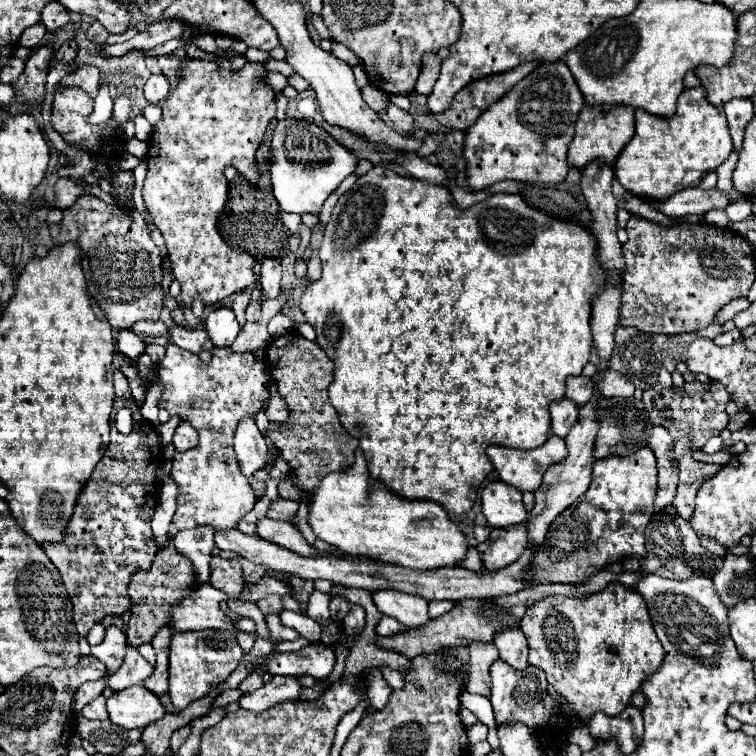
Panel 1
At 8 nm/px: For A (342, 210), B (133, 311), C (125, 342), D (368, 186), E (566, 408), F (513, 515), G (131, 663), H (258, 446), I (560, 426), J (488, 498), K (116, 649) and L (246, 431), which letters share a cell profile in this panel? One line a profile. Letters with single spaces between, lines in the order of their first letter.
A D
B
C
E I
F J
G
H L
K

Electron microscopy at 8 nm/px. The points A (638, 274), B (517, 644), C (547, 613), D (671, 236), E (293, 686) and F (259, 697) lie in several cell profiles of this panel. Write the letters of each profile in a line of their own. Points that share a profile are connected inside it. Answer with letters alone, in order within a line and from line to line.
A D
B
C
E F

